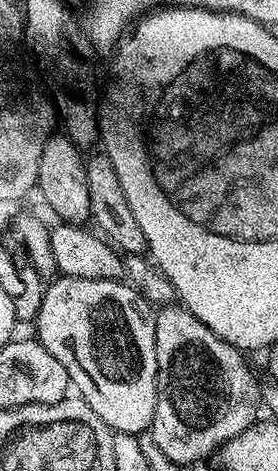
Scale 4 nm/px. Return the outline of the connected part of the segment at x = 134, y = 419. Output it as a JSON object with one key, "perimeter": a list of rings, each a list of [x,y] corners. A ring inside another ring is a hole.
{"perimeter":[[[57,275],[45,287],[42,306],[36,315],[34,327],[35,339],[39,340],[46,350],[50,350],[50,354],[54,354],[54,358],[58,358],[62,366],[66,366],[71,387],[80,391],[77,392],[79,399],[86,401],[90,410],[94,410],[94,414],[102,418],[107,428],[111,428],[113,433],[133,434],[147,433],[151,429],[156,405],[158,370],[154,346],[156,317],[153,305],[149,304],[131,283]]]}

